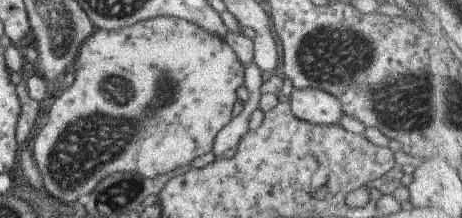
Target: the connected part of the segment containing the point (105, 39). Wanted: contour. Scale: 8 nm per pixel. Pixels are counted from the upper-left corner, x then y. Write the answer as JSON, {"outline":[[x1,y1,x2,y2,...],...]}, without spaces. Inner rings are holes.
{"outline":[[158,16,158,18,150,18,150,20,142,20,138,24,132,24,130,28,117,29,94,29,79,46,77,55,71,66,74,71,74,78,71,86,64,89,58,98,54,100,50,110,48,110,48,118,45,118,46,124,40,128,40,132,32,142,32,162,36,166,39,176,42,180,42,188,54,198,65,202,75,202,82,199,85,194,92,192,92,189,105,177,114,172,122,172,122,170,134,170,140,172,142,177,154,178,170,171,176,170,179,166,188,165,194,159,206,154,213,147,213,140,218,131,230,122,232,114,232,106,237,99,237,88,240,88,244,82,245,66,238,57,235,57,233,50,228,46,225,40,218,38,212,33,207,33,204,29,199,29,194,23,176,17],[166,68,168,68,168,78,172,82,176,82,176,98,172,98,172,102,168,106,156,106,156,96,158,96,158,84,162,80,166,80]]}

